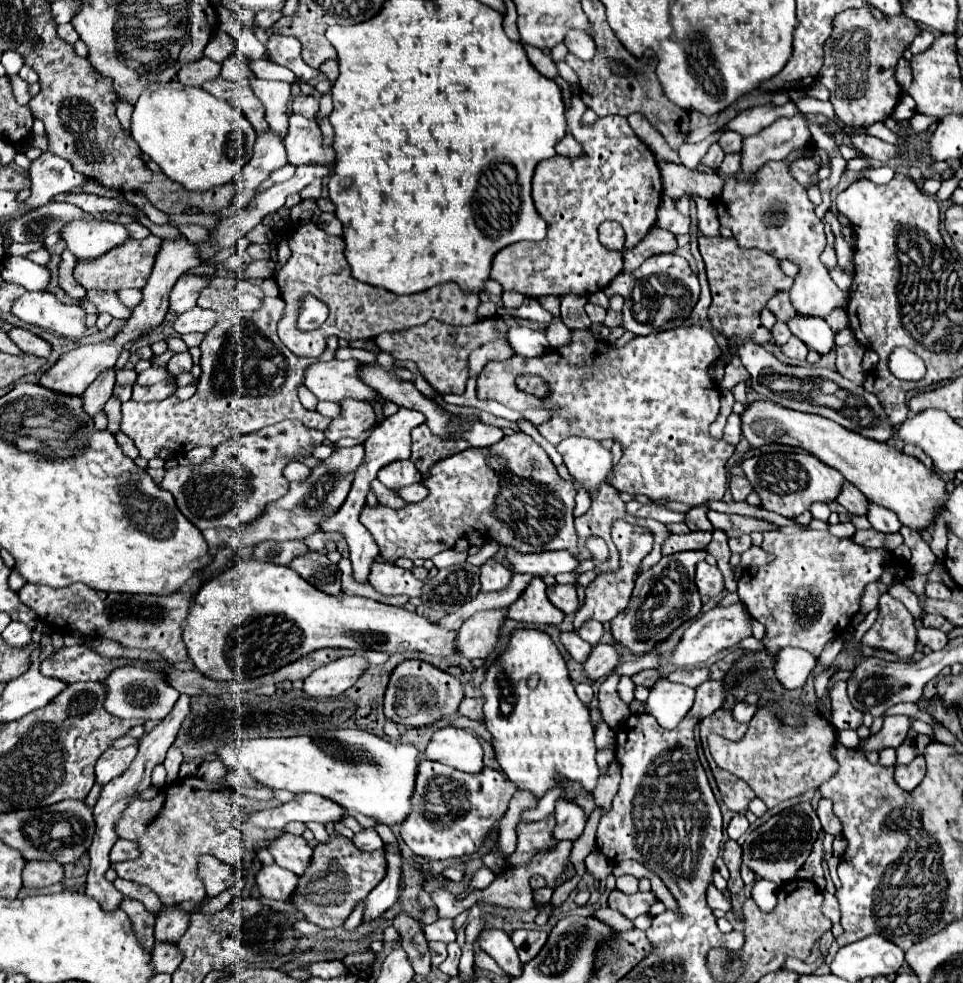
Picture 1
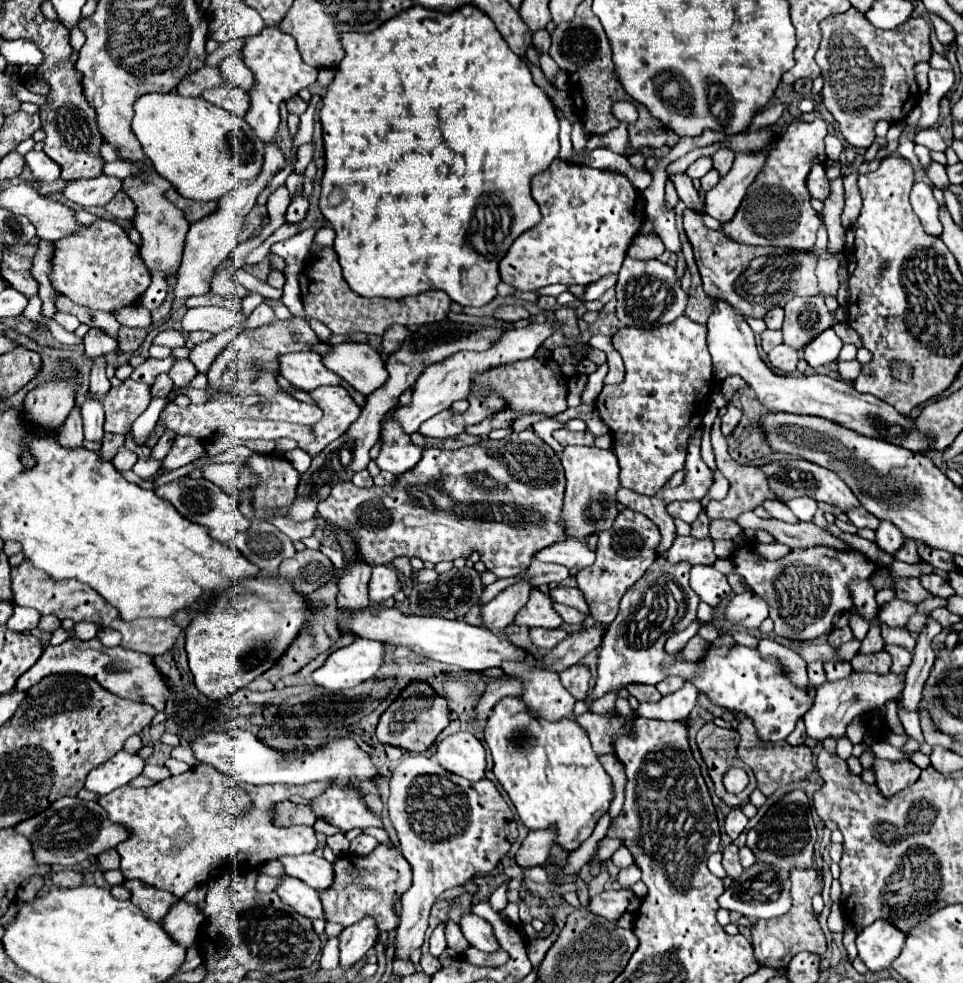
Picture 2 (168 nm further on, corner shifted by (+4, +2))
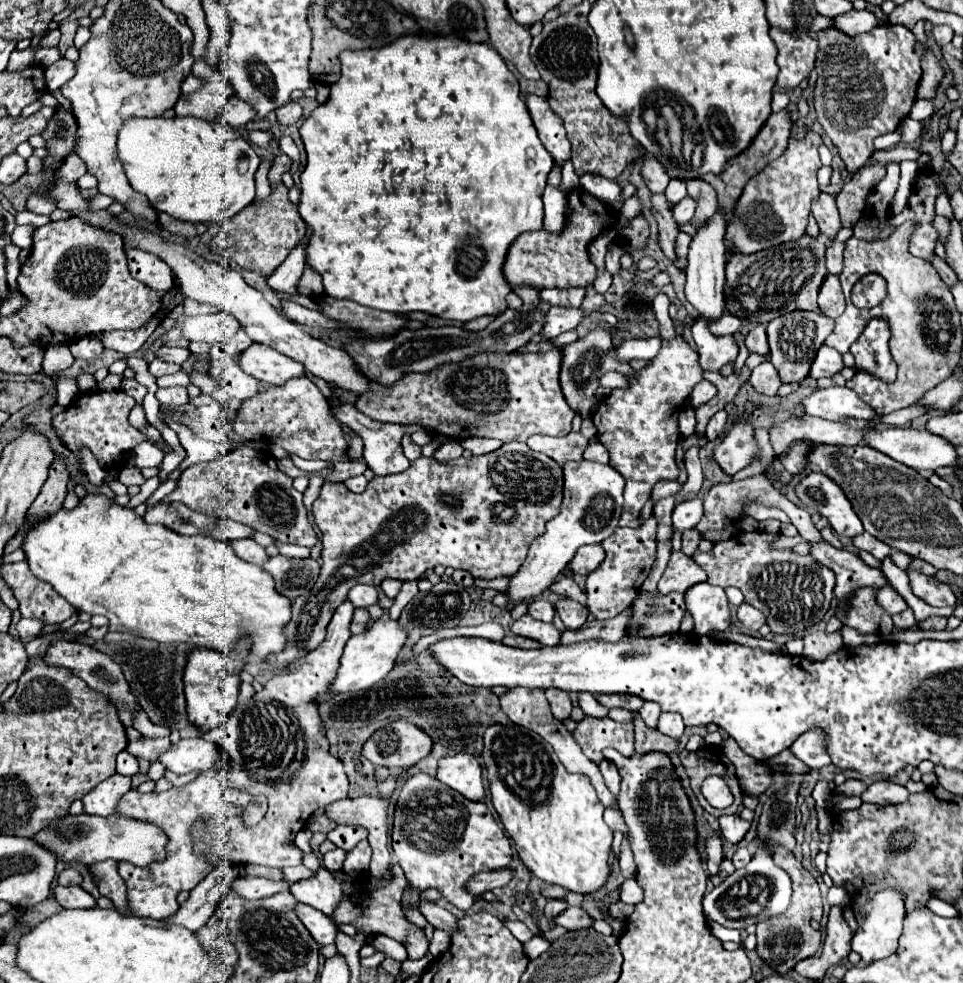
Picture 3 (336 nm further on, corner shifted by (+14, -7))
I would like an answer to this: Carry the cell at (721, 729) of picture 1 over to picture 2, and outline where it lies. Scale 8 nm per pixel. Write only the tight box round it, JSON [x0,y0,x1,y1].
[697,721,755,807]

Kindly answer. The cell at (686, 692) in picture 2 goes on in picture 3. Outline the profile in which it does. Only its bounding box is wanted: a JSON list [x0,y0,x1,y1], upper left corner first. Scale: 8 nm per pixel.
[659,712,685,740]

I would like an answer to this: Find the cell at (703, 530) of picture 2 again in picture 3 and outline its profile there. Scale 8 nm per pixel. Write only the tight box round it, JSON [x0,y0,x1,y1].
[681,528,701,556]

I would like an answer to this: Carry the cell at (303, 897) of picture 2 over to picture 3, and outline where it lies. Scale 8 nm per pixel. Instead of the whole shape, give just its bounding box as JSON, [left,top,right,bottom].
[295,904,339,946]

